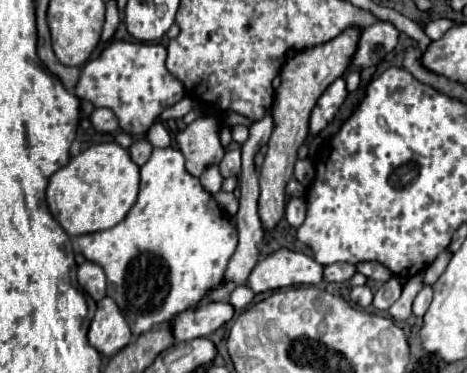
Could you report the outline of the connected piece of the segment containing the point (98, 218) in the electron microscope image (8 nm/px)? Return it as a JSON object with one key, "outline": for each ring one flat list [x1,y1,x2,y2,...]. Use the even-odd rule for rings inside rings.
{"outline":[[116,142,94,144,72,158,50,178,46,192,48,210,70,236,112,228,128,214,136,202,140,184,138,170,140,168,130,160,128,150]]}

